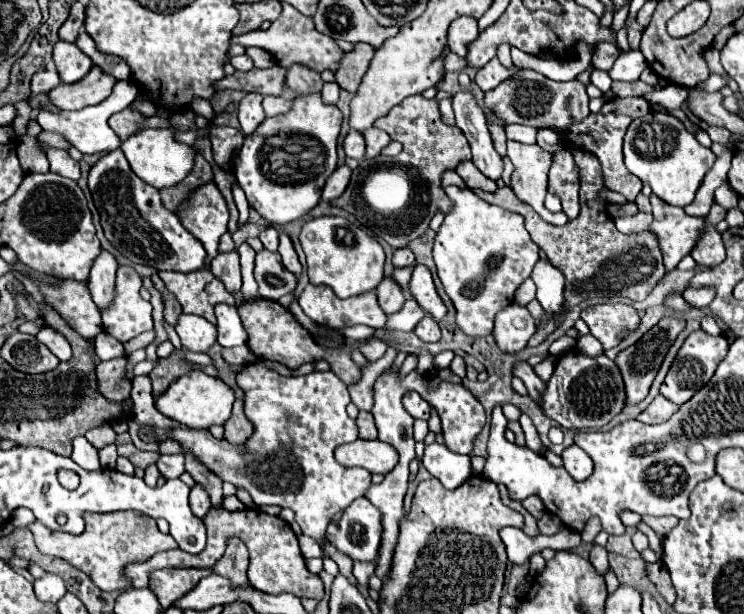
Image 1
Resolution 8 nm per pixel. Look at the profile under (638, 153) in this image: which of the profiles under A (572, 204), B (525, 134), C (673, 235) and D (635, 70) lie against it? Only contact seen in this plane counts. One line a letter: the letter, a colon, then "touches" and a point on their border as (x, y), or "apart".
A: apart
B: apart
C: touches (666, 201)
D: apart

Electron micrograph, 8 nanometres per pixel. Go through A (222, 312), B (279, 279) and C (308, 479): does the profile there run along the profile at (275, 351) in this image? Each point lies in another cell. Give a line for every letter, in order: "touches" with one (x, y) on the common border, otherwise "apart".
A: touches (242, 325)
B: touches (269, 299)
C: touches (339, 377)

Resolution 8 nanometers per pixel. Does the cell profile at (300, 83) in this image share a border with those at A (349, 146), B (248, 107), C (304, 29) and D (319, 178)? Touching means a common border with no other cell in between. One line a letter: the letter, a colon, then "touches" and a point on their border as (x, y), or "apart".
A: apart
B: apart
C: touches (306, 67)
D: touches (307, 95)

